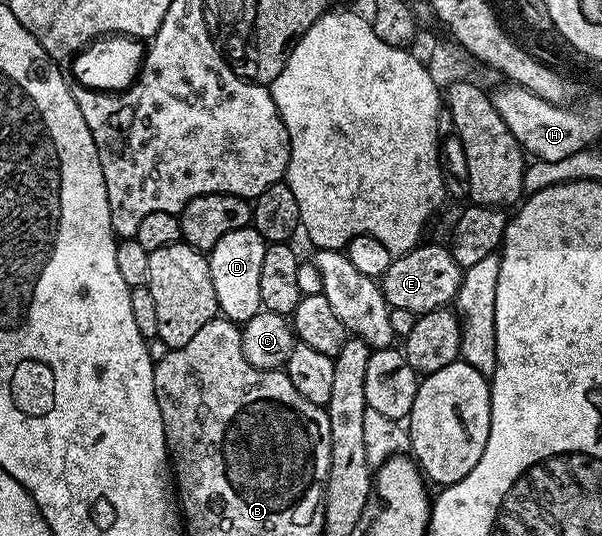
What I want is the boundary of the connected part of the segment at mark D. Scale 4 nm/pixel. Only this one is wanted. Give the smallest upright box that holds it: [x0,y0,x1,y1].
[208,225,267,324]

